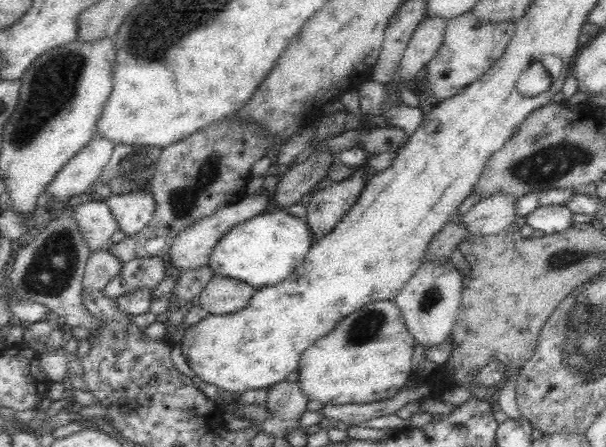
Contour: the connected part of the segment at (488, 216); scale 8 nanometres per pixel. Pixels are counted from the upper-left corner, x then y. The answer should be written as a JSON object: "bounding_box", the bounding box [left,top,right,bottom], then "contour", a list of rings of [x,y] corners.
{"bounding_box":[457,193,516,235],"contour":[[[497,193],[497,195],[491,195],[491,197],[485,197],[480,199],[469,211],[463,215],[458,215],[457,222],[461,222],[467,230],[467,235],[495,235],[503,232],[507,227],[512,228],[513,221],[515,219],[516,212],[516,199],[509,195],[503,195]]]}

